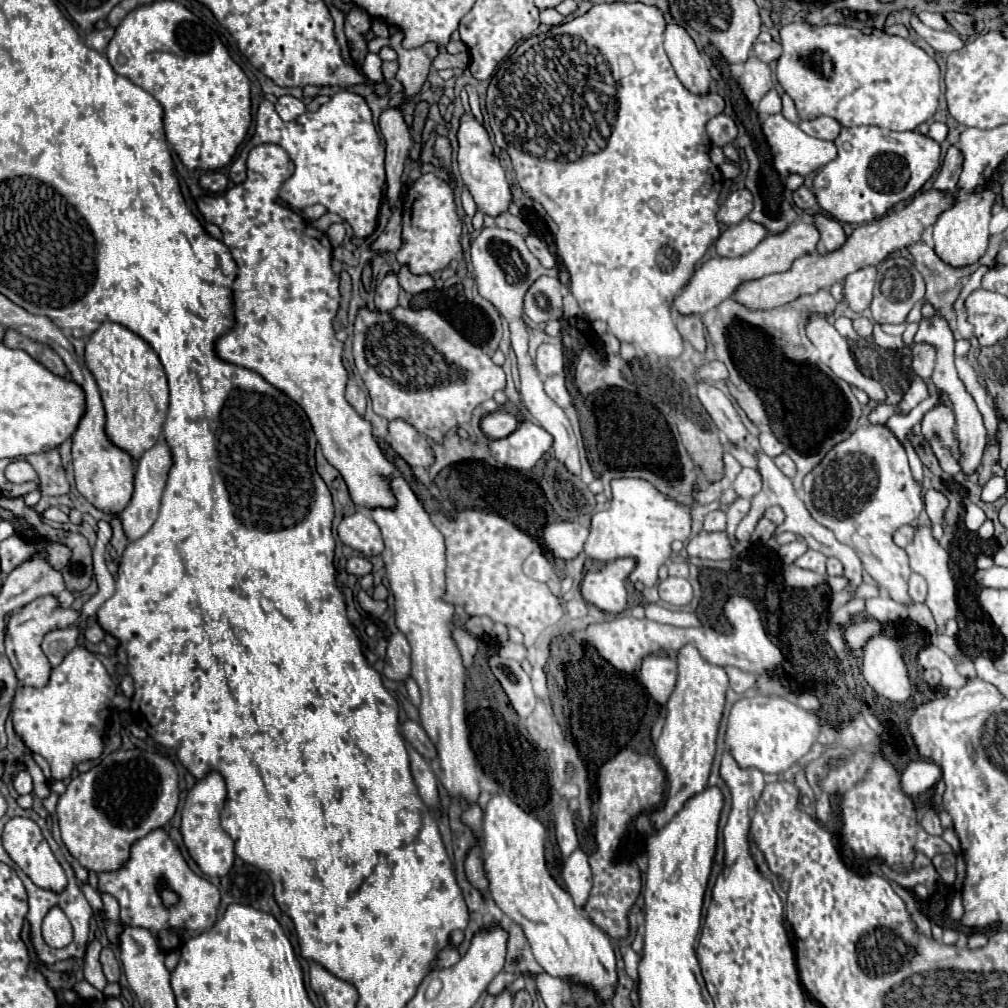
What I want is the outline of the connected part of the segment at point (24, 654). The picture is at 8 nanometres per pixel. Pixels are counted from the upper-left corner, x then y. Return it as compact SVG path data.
M45 595L39 597L35 601L31 601L29 605L23 605L21 609L17 609L13 613L13 621L9 625L9 631L5 635L5 653L17 673L17 679L23 685L31 685L31 687L45 687L45 683L49 681L49 673L51 673L51 663L47 661L43 649L41 649L41 641L49 631L57 631L57 629L65 629L71 623L75 623L79 617L77 611L73 609L63 609L57 601L55 595Z

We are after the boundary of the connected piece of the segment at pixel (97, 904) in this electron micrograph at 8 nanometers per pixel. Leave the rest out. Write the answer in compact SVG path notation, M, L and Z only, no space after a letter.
M81 885L81 887L83 887L83 893L85 893L85 897L87 897L87 901L89 901L91 909L93 909L95 913L99 913L99 915L101 915L101 909L103 909L101 895L99 895L91 885Z

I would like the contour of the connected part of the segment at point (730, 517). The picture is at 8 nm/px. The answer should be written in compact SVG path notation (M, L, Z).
M737 499L729 511L727 511L727 533L729 533L729 539L731 539L731 545L735 547L737 545L737 539L735 539L735 527L739 525L739 521L747 515L749 511L749 501L747 499Z

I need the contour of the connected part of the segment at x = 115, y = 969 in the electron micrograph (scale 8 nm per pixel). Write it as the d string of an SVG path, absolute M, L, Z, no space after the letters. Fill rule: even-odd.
M103 949L101 957L99 957L99 963L101 963L103 973L107 977L107 983L117 983L119 975L121 975L121 967L119 967L119 961L117 961L113 949Z

